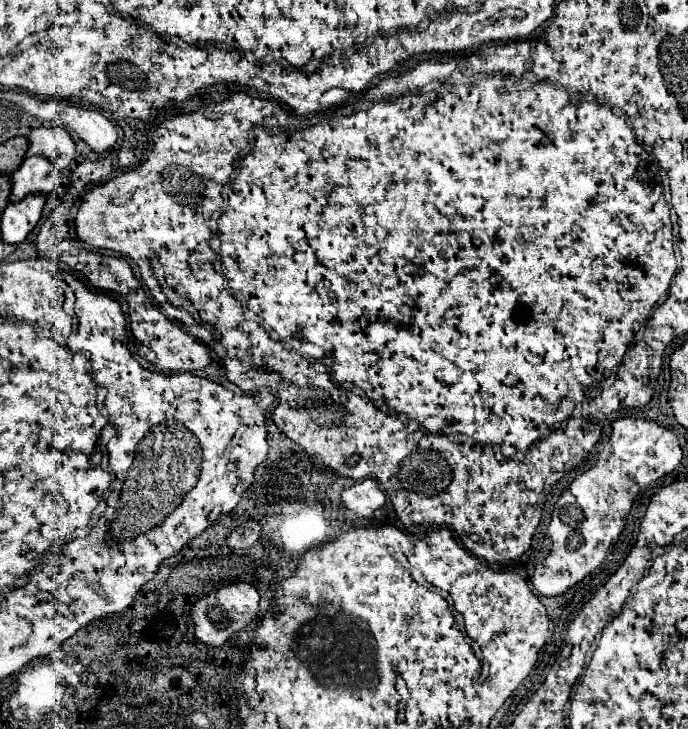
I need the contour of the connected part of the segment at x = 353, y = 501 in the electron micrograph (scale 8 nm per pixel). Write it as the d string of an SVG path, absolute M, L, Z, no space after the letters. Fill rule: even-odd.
M364 478L358 480L354 486L342 490L342 503L346 508L366 512L366 518L370 518L374 510L386 504L386 494L382 492L374 478ZM365 508L368 510L364 510Z

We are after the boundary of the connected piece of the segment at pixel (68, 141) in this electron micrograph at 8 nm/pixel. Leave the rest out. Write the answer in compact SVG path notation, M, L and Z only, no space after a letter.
M40 126L32 130L28 140L30 146L26 154L42 154L50 158L58 170L66 170L76 156L76 144L72 136L60 126Z

